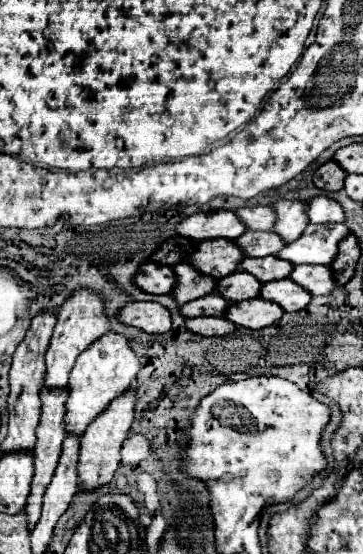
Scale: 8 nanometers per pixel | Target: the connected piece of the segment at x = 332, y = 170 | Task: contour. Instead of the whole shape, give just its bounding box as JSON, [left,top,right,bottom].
[314,159,346,191]

